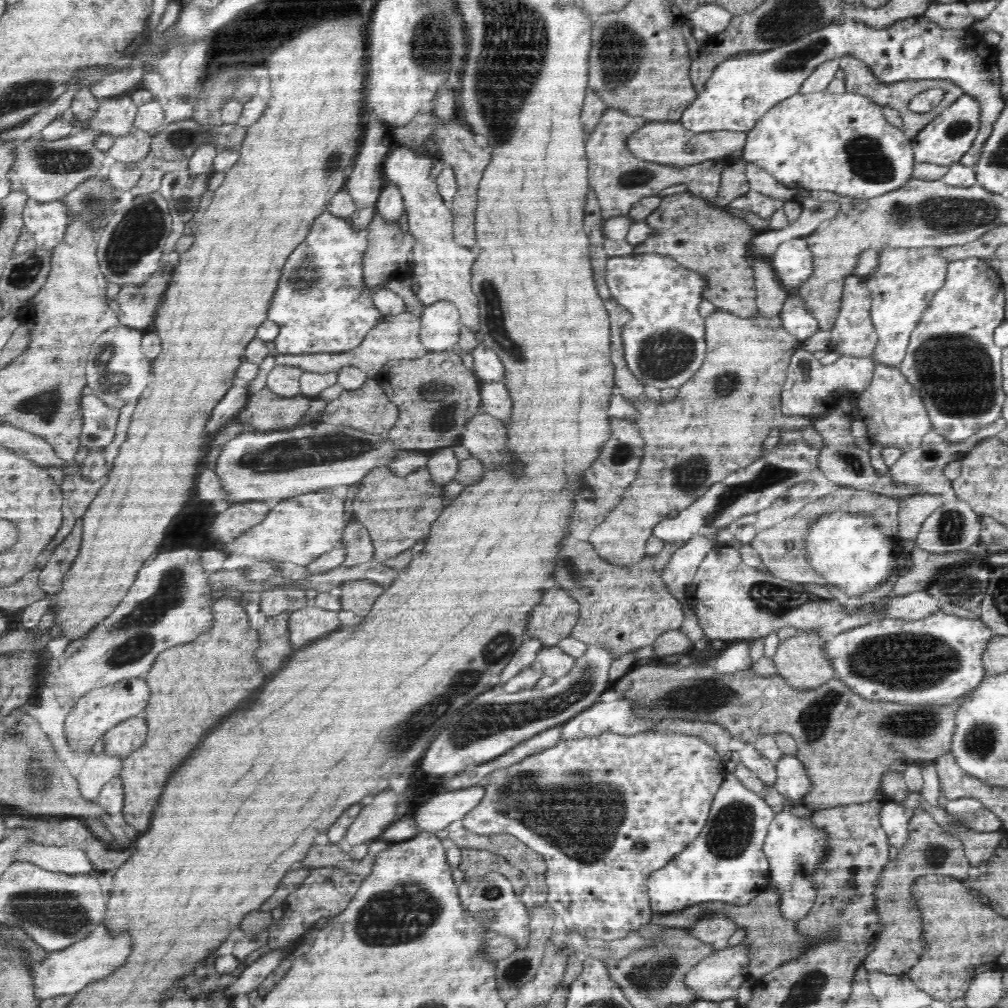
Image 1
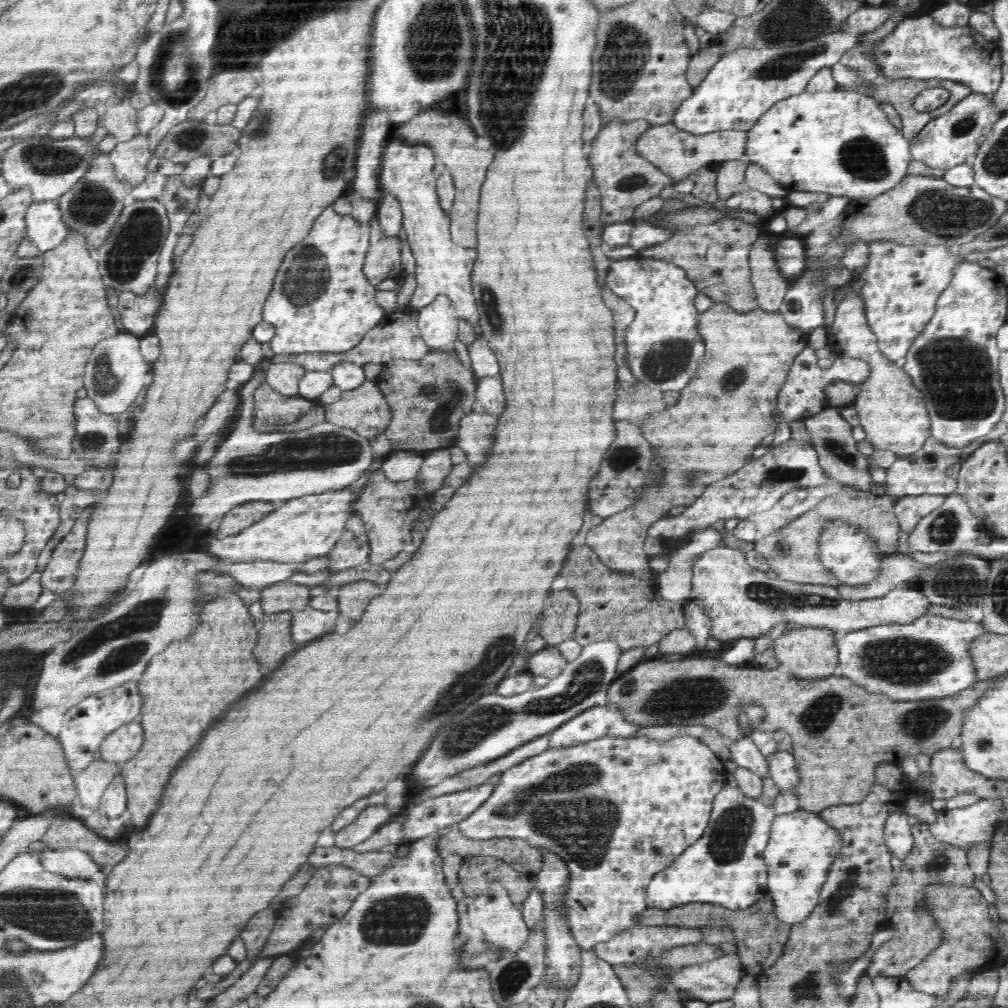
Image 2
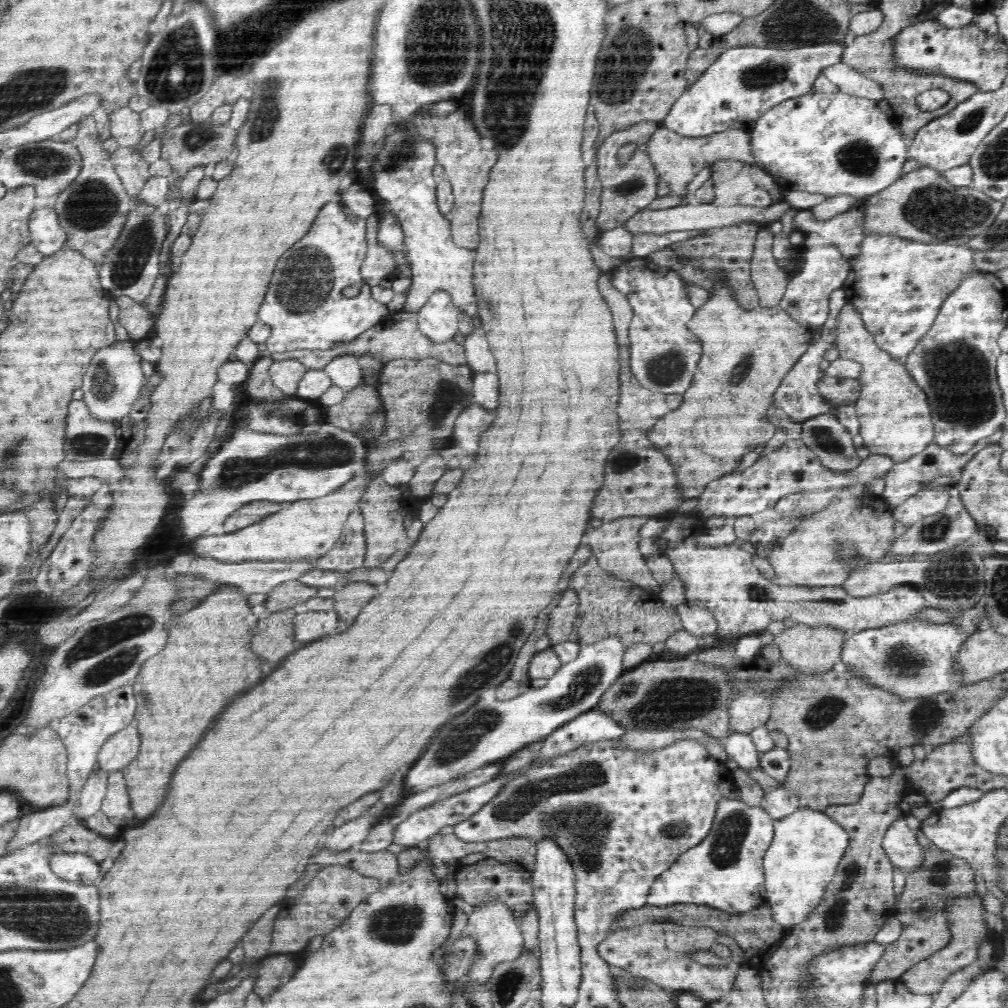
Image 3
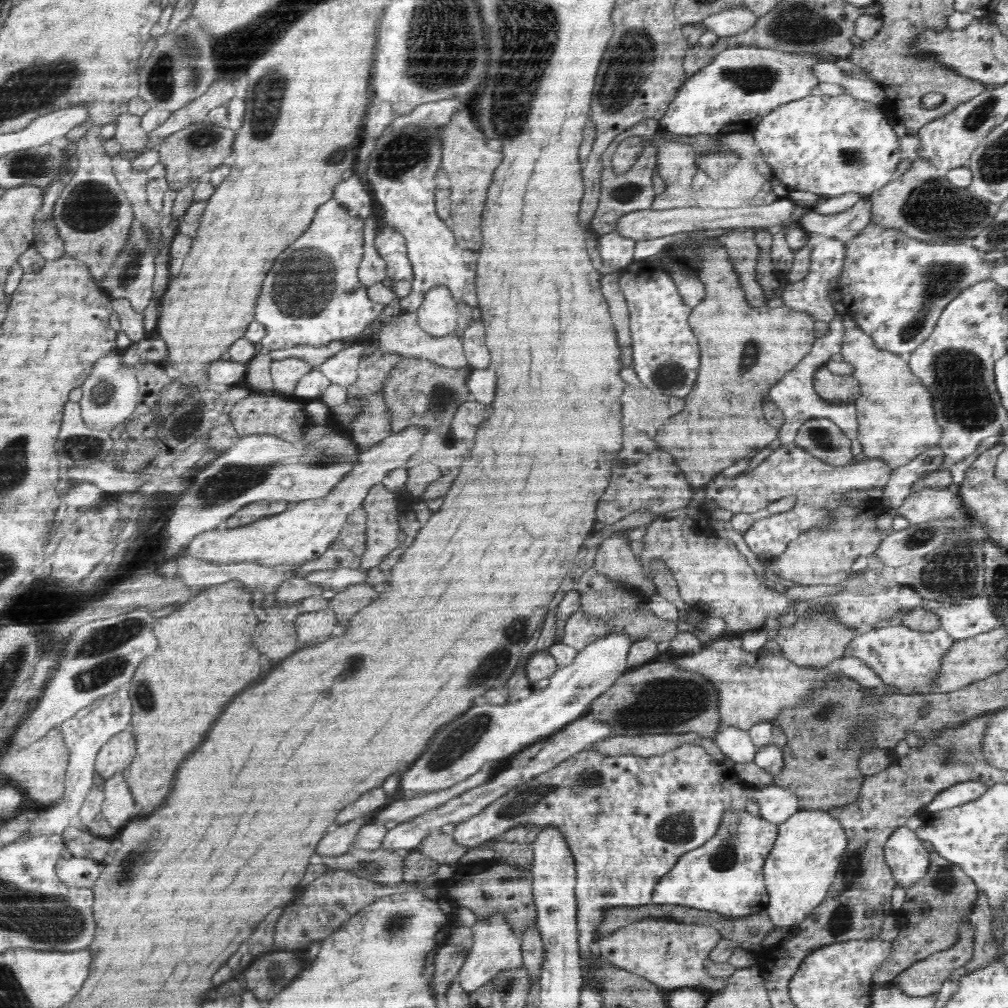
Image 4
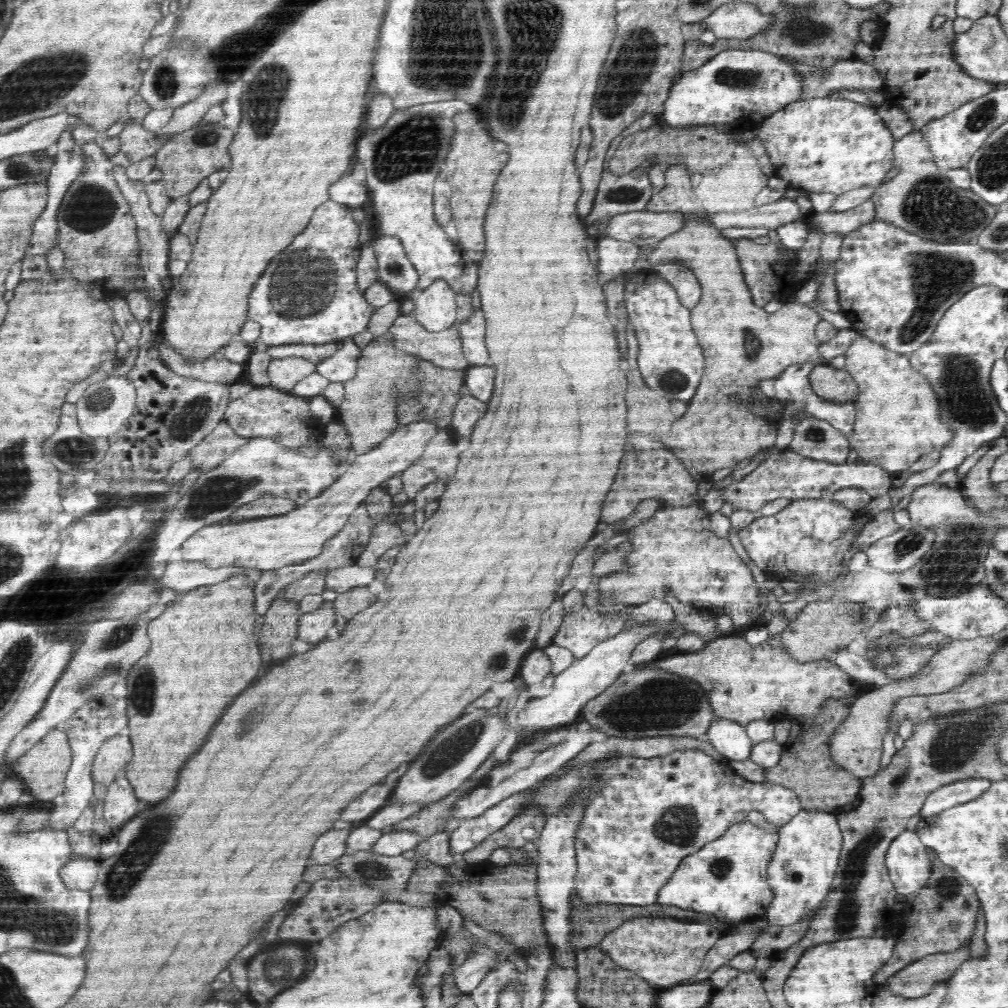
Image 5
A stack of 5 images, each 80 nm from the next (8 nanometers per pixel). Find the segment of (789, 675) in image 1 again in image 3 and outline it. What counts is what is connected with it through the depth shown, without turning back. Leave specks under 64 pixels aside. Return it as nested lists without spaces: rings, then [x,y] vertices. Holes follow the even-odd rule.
[[[795,623],[790,628],[783,629],[773,638],[781,652],[781,660],[792,665],[796,672],[804,675],[814,675],[829,671],[834,664],[842,660],[842,646],[846,642],[846,635],[840,629],[820,625],[808,626]]]

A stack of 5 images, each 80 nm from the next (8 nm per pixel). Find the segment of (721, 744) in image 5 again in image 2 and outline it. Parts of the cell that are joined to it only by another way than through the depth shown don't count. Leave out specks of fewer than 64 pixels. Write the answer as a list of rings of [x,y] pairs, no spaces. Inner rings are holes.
[[[749,737],[737,738],[729,744],[731,760],[738,764],[738,767],[748,768],[760,777],[770,776],[770,767],[768,767],[768,758],[763,756],[760,749]]]

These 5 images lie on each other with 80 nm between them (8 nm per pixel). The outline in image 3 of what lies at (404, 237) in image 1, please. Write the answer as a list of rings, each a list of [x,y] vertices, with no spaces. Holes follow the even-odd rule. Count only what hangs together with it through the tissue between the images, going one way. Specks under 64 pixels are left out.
[[[376,215],[365,218],[366,221],[366,240],[367,253],[364,262],[361,264],[360,272],[362,279],[370,288],[380,285],[382,280],[398,278],[402,276],[397,270],[391,252],[380,246],[377,241],[379,233],[379,219]]]

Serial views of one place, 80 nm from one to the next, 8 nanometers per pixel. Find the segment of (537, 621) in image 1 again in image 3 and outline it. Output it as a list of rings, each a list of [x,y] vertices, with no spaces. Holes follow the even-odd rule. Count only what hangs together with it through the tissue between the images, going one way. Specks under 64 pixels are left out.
[[[574,590],[564,592],[560,604],[550,614],[550,628],[546,635],[550,637],[552,644],[570,640],[573,635],[574,620],[579,616],[579,598]]]

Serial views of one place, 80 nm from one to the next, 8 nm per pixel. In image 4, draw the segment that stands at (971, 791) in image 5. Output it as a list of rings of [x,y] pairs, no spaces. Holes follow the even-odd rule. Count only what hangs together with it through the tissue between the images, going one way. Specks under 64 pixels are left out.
[[[962,782],[960,784],[954,784],[950,788],[946,788],[944,792],[940,792],[934,800],[927,804],[925,810],[928,813],[934,813],[969,803],[983,796],[988,788],[982,782]]]

